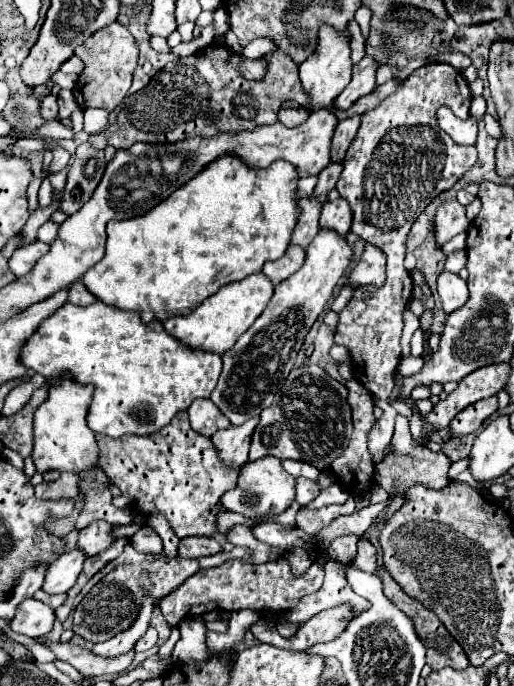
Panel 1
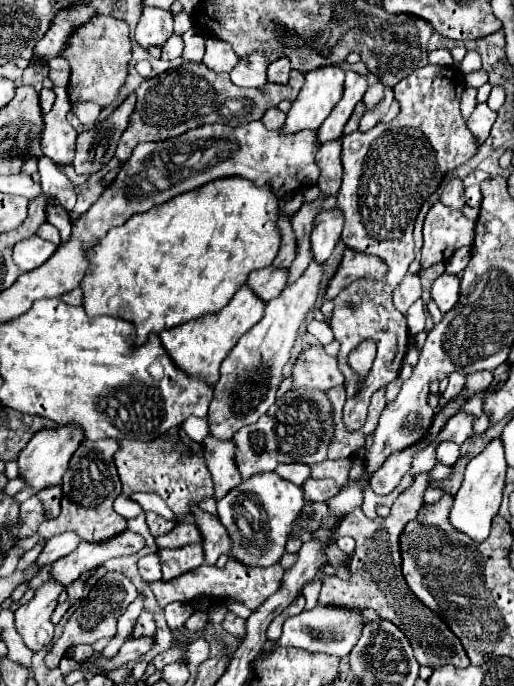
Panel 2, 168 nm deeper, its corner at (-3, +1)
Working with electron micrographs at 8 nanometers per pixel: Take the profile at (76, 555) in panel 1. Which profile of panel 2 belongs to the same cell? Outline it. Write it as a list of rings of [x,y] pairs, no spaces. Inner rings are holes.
[[[47,581],[43,587],[35,591],[33,599],[27,605],[21,605],[15,611],[15,629],[31,651],[41,651],[51,643],[53,639],[51,613],[57,607],[57,597],[61,591],[63,591],[61,583]]]

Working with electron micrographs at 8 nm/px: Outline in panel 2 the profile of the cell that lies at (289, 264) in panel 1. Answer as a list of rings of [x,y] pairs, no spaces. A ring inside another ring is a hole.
[[[273,265],[253,271],[245,281],[245,285],[251,287],[255,295],[259,295],[259,299],[265,303],[269,299],[275,299],[283,291],[285,283],[287,283],[287,269],[277,269]]]

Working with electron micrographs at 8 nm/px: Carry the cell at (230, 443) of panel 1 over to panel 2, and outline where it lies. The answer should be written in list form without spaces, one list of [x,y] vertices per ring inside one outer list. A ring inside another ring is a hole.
[[[207,437],[203,441],[205,463],[211,471],[213,485],[215,485],[215,493],[213,493],[215,501],[219,501],[231,489],[237,489],[241,485],[241,475],[233,461],[233,453],[235,453],[233,441],[217,441],[213,437]]]

